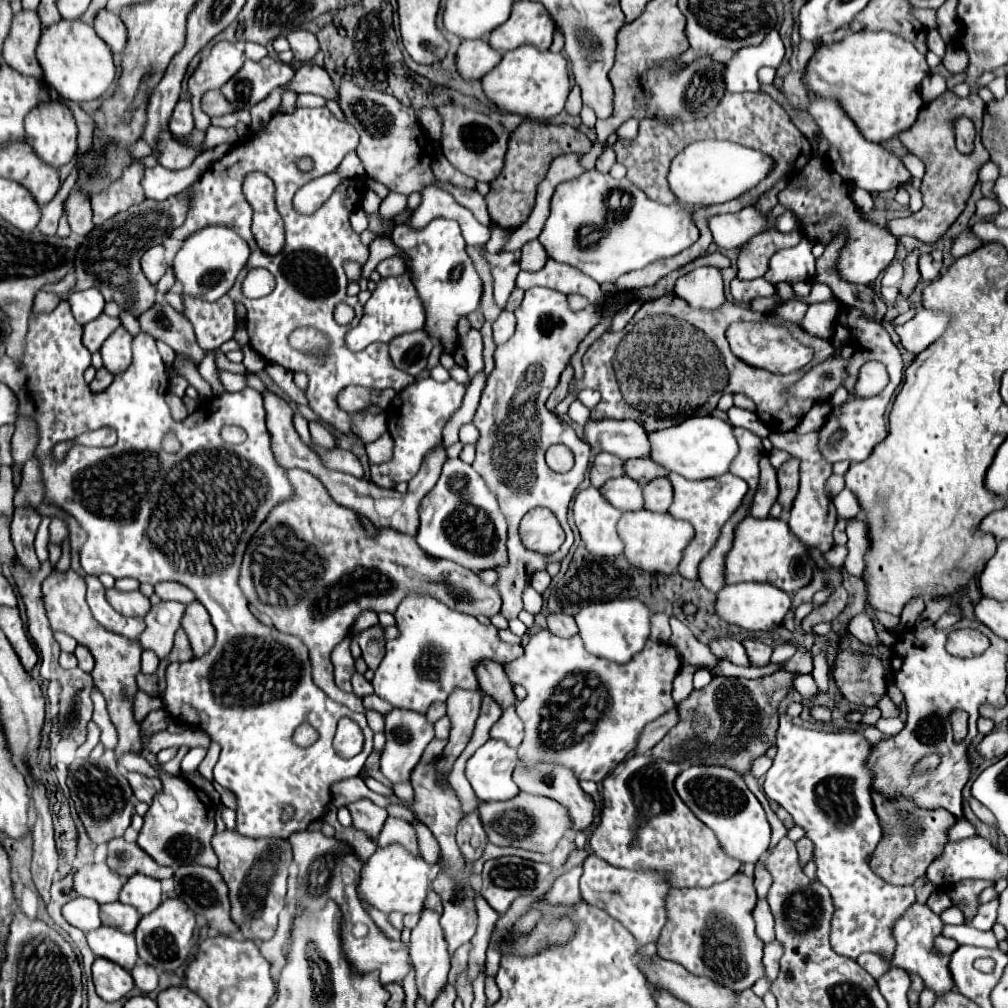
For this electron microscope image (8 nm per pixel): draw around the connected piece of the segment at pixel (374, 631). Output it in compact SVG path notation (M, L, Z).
M374 625L374 627L368 627L364 631L360 631L356 635L356 641L362 649L362 657L364 661L368 663L370 669L376 669L386 653L386 637L384 637L384 627L382 625Z

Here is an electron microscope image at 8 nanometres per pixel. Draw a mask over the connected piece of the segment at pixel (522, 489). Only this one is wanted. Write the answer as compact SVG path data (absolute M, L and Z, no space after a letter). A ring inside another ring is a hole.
M532 287L526 291L524 301L514 311L514 315L518 319L516 333L508 343L496 347L496 367L486 381L478 411L472 421L480 431L474 469L496 493L498 503L502 505L502 513L506 513L506 519L510 521L510 537L506 543L510 565L496 569L500 573L500 581L496 583L496 587L502 597L502 613L506 619L514 619L522 611L520 595L532 573L544 569L550 561L562 561L574 543L574 535L566 515L578 485L586 477L592 451L590 445L582 441L568 423L560 421L552 411L548 411L544 403L558 385L560 373L570 363L570 357L576 353L578 343L600 323L600 309L588 305L586 309L574 313L568 309L566 295L546 287ZM554 443L564 443L566 447L570 447L570 451L574 451L576 465L568 473L554 473L544 461L546 449ZM534 507L548 507L566 531L566 541L556 553L542 555L530 551L522 545L518 537L522 517Z

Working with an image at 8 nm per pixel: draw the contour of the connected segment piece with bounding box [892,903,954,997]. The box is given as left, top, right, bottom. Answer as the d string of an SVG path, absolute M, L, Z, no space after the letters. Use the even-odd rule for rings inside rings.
M914 903L914 907L910 907L910 913L906 913L906 917L902 917L902 921L898 921L898 925L894 927L894 937L898 941L898 949L894 951L894 959L892 959L892 965L918 975L924 981L926 989L932 989L938 997L942 997L954 989L954 979L950 975L950 967L948 967L950 957L938 953L938 949L934 945L934 939L938 935L942 935L942 929L944 929L944 923L936 913L932 913L926 905Z

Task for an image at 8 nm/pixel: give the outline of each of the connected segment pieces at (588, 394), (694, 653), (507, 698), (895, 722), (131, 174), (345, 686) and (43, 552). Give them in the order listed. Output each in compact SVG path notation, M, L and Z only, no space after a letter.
M586 389L586 391L578 393L578 399L580 399L588 409L594 409L594 407L598 405L598 401L600 401L600 393L594 393L592 389Z
M670 617L670 627L672 627L670 645L678 651L678 655L684 663L692 663L692 665L698 665L704 669L718 667L720 659L716 659L712 655L712 651L706 645L702 645L682 621L678 621L676 617Z
M482 659L476 667L474 667L476 679L480 683L480 687L484 689L486 695L494 697L502 707L508 707L514 703L514 691L512 691L512 683L504 673L504 665L500 661L494 659Z
M880 719L880 721L876 723L876 727L878 727L884 735L894 735L896 731L900 731L900 729L904 727L904 723L902 723L902 719Z
M134 163L126 167L124 175L112 181L108 189L92 195L92 211L96 225L114 217L114 213L126 211L130 205L142 203L146 199L140 185L142 175L144 175L144 165Z
M346 635L346 639L342 643L338 643L332 653L334 679L342 691L352 691L350 677L354 673L354 657L350 655L350 639L352 639L352 635Z
M42 517L42 523L38 527L38 533L36 533L36 555L38 559L44 563L48 560L48 543L49 543L49 533L48 525L50 525L50 519L48 517Z

